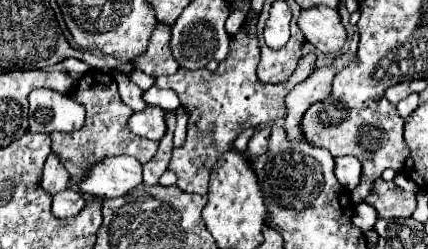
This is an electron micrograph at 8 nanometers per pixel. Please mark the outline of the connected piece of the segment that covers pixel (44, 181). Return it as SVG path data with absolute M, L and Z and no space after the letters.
M49 154L49 158L45 160L43 166L43 176L41 176L41 186L47 194L55 196L57 192L63 192L67 188L69 182L69 174L63 168L63 164L57 160L55 154Z

